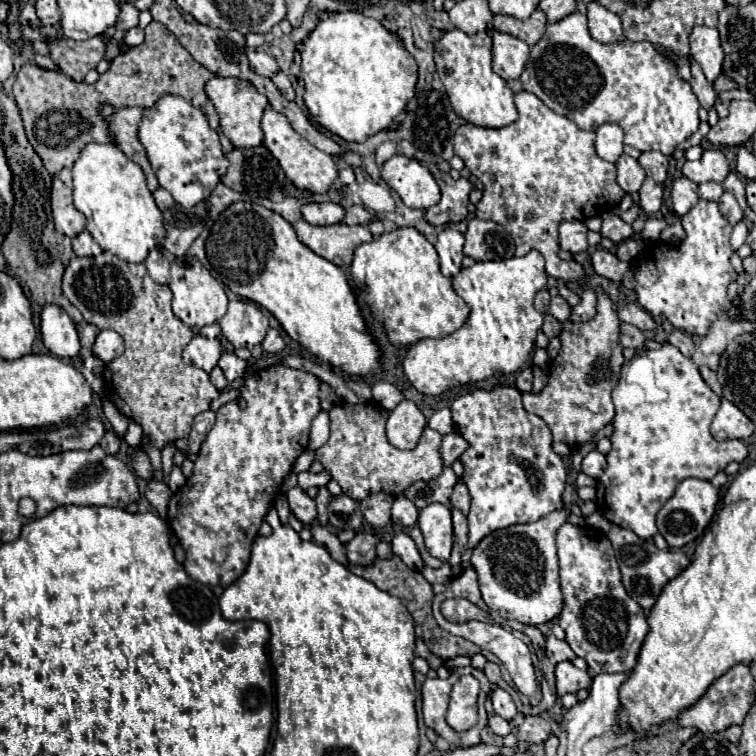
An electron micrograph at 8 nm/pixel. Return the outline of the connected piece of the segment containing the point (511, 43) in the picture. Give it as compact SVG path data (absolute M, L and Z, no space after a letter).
M492 32L492 40L494 40L494 46L492 46L494 72L504 80L520 78L530 54L528 44L504 32Z

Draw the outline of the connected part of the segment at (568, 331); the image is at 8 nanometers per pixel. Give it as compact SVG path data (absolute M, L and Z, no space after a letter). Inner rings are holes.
M596 288L596 296L598 296L598 306L596 306L598 314L596 314L596 318L592 318L590 322L584 322L584 324L572 324L570 322L570 310L572 308L568 306L568 302L562 296L556 296L556 298L550 300L550 314L556 316L564 324L564 330L560 334L562 350L556 356L556 360L550 363L548 386L540 394L532 394L532 392L522 394L524 408L530 414L540 416L548 424L548 428L554 436L554 442L564 442L570 448L578 448L580 444L588 442L598 430L602 430L614 418L614 404L612 404L610 394L612 394L612 388L618 384L620 368L622 368L622 362L624 362L622 346L620 346L620 340L618 340L620 320L616 316L616 310L614 310L610 298L600 288Z

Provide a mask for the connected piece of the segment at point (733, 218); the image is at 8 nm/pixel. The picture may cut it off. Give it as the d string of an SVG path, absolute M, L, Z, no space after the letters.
M724 192L722 198L720 198L720 202L718 202L718 206L720 206L722 216L724 216L732 226L742 220L742 210L740 210L740 206L738 206L738 202L736 202L736 198L734 198L732 194Z

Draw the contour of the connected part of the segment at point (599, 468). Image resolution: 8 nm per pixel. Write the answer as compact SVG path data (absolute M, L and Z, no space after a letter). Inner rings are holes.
M596 450L590 452L590 454L586 454L584 460L582 460L582 472L588 474L588 476L592 476L594 480L598 480L602 476L604 468L606 468L606 456L600 454L600 452L596 452Z

